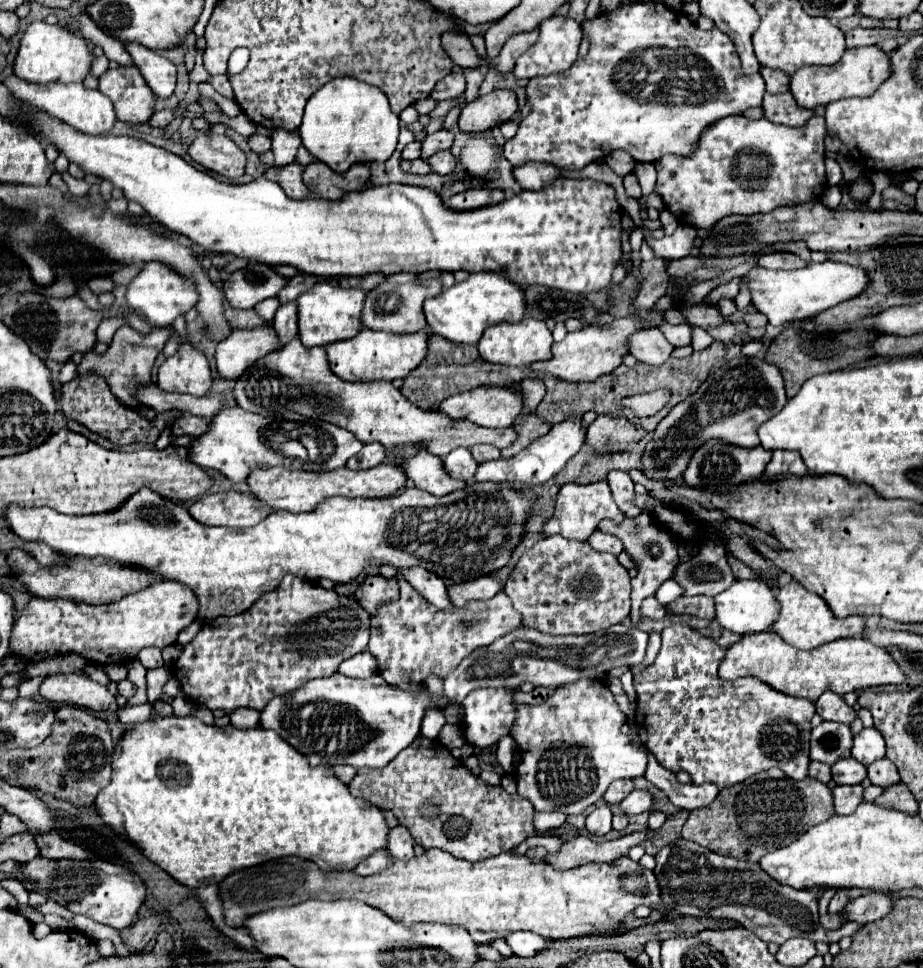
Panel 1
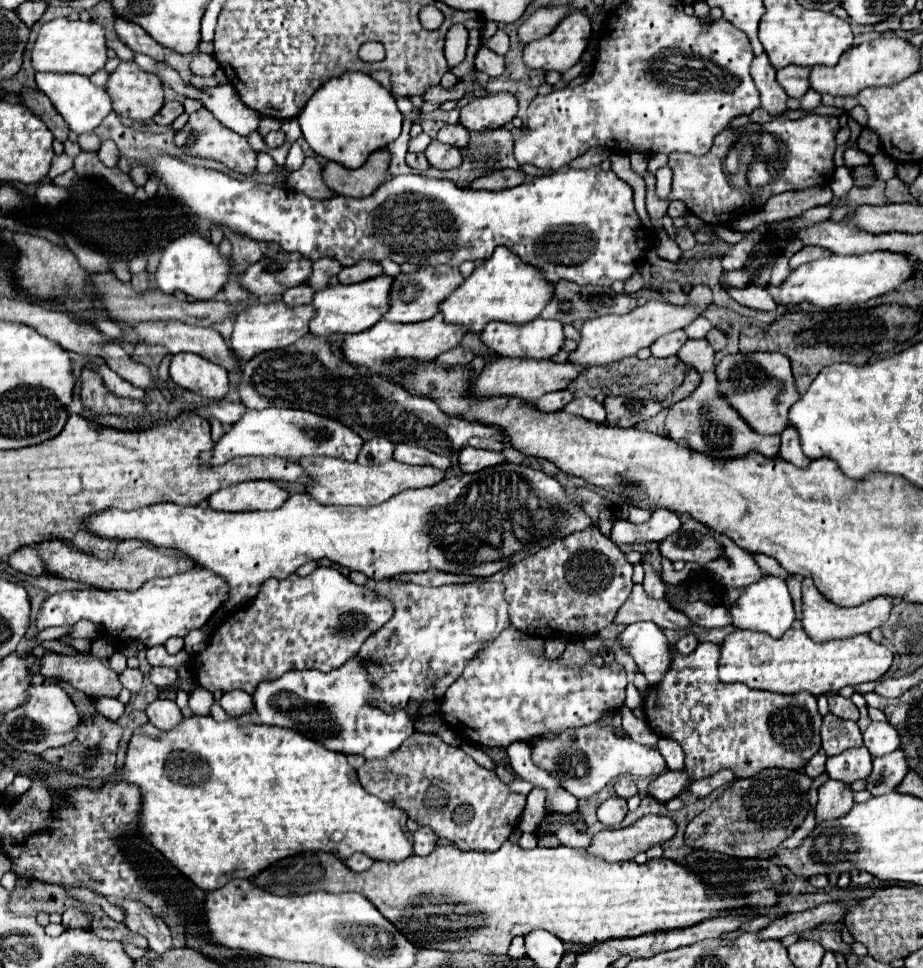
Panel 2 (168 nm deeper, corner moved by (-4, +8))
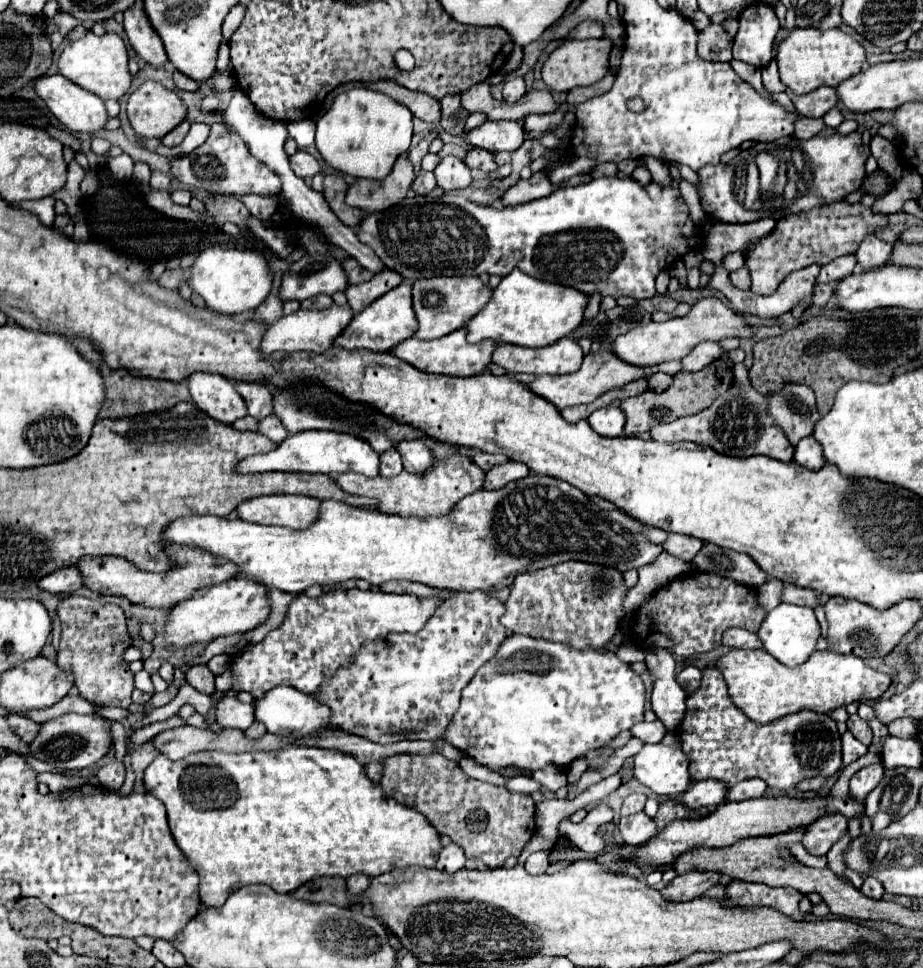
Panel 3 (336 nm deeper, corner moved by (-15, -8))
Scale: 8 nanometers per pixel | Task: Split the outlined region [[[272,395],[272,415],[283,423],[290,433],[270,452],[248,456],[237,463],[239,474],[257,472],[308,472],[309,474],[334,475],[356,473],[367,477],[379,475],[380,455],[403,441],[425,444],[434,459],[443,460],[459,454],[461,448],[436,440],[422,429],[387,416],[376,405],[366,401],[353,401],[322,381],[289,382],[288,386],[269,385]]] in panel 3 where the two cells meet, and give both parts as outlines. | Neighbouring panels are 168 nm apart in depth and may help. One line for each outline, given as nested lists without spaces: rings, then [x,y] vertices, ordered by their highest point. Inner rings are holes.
[[[296,381],[289,382],[288,386],[275,387],[269,385],[272,395],[272,415],[283,423],[283,427],[294,434],[304,430],[328,430],[341,432],[344,435],[355,436],[365,440],[368,447],[382,455],[391,448],[398,447],[403,441],[418,441],[425,444],[434,459],[443,460],[453,454],[459,454],[461,448],[456,444],[448,444],[436,440],[422,429],[414,428],[414,425],[398,420],[396,417],[387,416],[376,405],[369,405],[366,401],[353,401],[345,397],[336,389],[331,389],[322,381]]]
[[[304,430],[288,434],[278,442],[270,452],[248,456],[237,463],[235,470],[239,474],[257,474],[257,472],[308,472],[309,474],[334,475],[356,473],[367,477],[379,475],[380,455],[368,447],[365,440],[341,432],[328,430]]]

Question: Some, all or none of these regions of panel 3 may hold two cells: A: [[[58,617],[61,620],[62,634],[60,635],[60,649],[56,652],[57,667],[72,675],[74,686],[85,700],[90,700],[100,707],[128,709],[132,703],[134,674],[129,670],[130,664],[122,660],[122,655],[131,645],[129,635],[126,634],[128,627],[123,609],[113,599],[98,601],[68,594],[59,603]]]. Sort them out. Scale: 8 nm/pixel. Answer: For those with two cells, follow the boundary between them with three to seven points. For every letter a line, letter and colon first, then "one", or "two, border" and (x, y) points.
A: one

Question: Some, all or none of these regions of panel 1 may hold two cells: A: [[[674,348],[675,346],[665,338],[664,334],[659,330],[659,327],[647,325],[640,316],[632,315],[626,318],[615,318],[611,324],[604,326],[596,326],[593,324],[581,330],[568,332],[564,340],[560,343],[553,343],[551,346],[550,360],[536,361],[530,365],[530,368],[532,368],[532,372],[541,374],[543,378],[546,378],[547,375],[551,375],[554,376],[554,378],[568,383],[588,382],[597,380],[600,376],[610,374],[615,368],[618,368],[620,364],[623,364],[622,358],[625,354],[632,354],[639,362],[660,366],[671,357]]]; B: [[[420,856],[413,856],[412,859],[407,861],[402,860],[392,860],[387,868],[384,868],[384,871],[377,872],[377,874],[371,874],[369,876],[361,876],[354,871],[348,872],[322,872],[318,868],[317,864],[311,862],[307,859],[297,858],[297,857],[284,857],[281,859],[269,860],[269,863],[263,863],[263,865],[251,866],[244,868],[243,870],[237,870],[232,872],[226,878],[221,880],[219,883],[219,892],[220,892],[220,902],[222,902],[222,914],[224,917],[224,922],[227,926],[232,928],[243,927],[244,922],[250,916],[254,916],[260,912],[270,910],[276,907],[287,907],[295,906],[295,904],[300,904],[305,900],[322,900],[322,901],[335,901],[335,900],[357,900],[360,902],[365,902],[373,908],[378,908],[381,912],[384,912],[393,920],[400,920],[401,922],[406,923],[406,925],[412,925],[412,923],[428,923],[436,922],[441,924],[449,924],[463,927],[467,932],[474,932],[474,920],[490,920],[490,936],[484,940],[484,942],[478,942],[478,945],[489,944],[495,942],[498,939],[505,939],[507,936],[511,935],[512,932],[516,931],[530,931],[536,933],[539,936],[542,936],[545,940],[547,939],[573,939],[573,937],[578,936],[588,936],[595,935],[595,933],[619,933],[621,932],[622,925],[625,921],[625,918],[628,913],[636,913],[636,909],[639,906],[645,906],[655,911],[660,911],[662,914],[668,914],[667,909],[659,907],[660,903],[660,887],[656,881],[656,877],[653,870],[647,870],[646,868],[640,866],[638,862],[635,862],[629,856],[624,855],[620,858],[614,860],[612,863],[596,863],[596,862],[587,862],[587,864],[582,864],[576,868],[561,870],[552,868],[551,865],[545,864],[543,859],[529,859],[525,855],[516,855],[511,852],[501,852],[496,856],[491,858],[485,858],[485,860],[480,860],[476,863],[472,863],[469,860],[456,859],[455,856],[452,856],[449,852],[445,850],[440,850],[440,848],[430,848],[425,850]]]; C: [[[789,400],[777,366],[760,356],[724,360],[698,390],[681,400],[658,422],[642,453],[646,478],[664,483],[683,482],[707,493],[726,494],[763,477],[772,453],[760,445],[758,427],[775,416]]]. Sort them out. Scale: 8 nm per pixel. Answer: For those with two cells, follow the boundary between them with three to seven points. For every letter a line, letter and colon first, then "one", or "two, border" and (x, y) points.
A: two, border (644, 324), (627, 339), (626, 345), (629, 352)
B: one
C: two, border (759, 445), (740, 447), (716, 439), (705, 441), (693, 452), (681, 480)

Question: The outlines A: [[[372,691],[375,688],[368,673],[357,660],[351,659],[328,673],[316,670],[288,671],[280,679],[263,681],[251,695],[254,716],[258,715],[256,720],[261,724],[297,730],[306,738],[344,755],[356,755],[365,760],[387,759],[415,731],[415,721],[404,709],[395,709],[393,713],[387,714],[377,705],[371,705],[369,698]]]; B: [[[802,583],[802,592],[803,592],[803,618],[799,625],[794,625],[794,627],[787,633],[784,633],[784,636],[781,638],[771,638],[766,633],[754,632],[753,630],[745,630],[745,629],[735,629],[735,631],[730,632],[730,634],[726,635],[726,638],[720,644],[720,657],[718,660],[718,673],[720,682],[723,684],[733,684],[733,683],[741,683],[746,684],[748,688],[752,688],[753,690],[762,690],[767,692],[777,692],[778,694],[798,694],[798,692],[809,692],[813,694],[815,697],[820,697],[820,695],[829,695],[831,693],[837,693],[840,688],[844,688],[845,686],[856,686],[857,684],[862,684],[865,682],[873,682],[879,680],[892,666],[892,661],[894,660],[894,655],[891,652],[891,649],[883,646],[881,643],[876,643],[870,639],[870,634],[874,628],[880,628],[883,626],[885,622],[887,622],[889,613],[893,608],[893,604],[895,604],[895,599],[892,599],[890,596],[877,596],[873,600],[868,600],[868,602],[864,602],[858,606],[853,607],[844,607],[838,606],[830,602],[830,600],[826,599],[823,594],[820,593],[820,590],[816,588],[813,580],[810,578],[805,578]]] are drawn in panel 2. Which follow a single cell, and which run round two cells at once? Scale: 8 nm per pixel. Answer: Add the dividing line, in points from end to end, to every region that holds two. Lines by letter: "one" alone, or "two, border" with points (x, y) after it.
A: one
B: two, border (799, 624), (816, 642), (852, 637), (858, 634), (867, 635)

